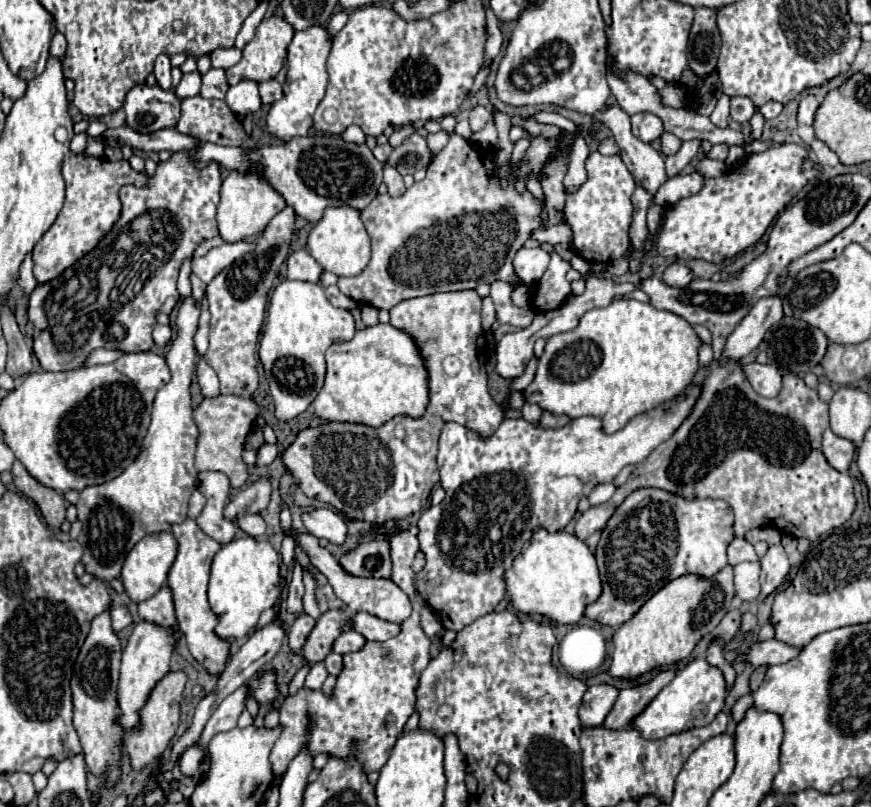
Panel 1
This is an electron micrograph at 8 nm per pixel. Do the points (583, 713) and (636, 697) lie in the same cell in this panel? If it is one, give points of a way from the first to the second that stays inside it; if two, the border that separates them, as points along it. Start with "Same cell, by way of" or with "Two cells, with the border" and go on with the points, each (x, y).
Two cells, with the border (602, 726), (604, 720), (606, 719), (606, 716), (608, 716), (610, 710), (614, 707), (614, 704), (618, 699), (619, 691)

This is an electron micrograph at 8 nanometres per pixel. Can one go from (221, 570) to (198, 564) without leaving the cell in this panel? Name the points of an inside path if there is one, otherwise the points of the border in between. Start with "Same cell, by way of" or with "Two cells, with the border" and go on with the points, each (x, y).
Two cells, with the border (220, 546), (220, 550), (214, 556), (211, 565), (207, 599), (210, 610), (215, 614), (215, 619), (217, 619), (214, 634), (219, 639), (228, 641)

